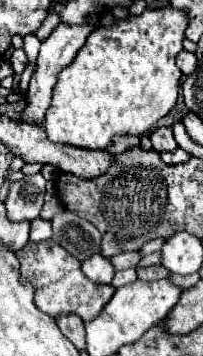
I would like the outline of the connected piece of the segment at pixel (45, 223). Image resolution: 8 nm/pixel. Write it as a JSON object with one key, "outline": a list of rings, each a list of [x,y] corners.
{"outline":[[[32,220],[32,228],[30,228],[30,242],[40,242],[40,240],[48,240],[52,236],[52,228],[50,228],[50,220]]]}

